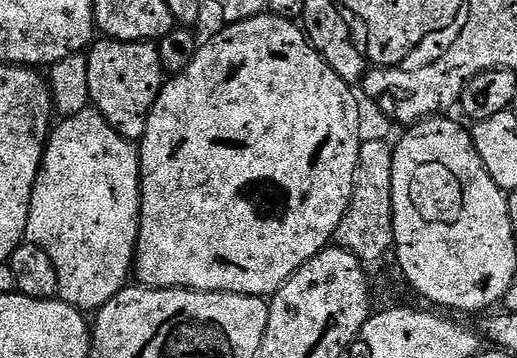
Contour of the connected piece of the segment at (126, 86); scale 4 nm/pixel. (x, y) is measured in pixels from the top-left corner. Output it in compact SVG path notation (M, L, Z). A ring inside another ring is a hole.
M102 39L102 42L96 45L89 50L86 57L88 91L93 108L97 109L100 116L125 141L141 142L146 130L146 116L150 114L150 109L156 103L158 93L164 84L157 44L145 41Z

